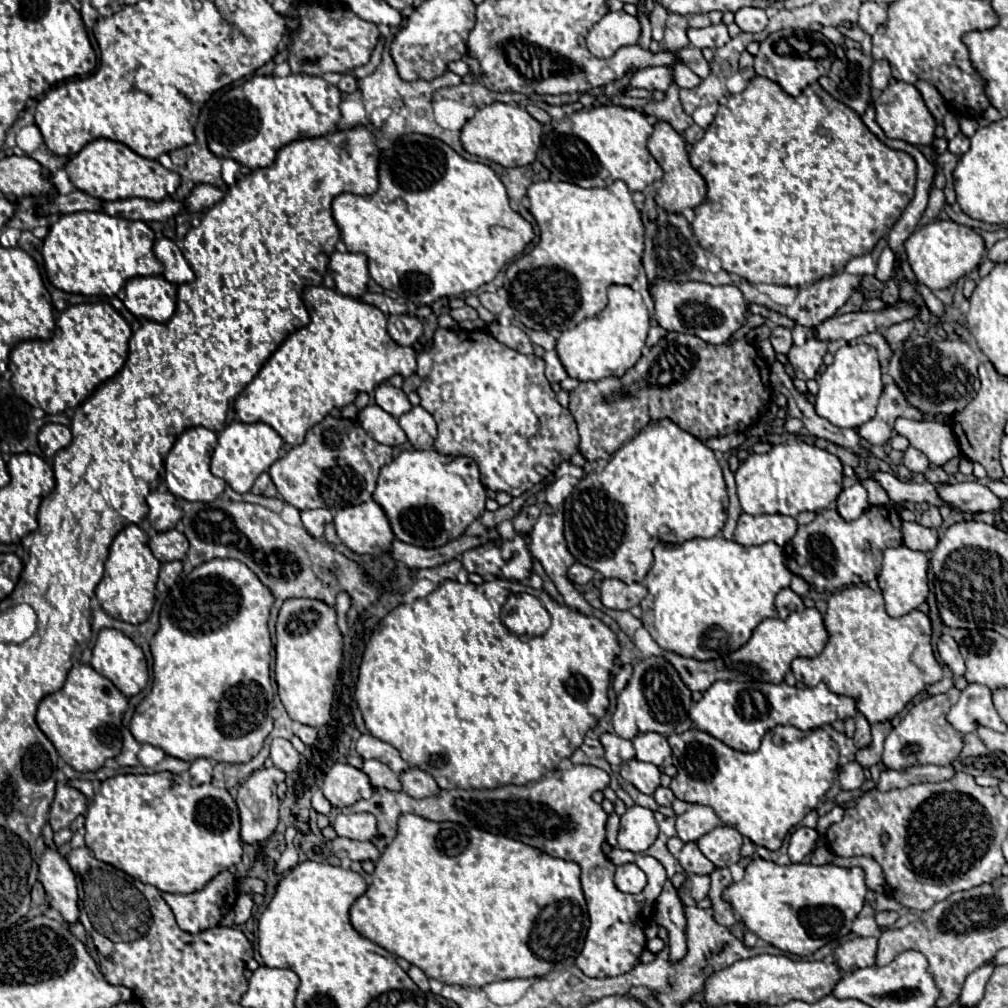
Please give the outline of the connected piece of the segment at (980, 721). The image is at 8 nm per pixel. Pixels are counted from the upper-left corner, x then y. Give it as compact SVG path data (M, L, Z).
M969 684L961 692L959 702L953 704L947 712L947 720L961 734L975 732L979 726L987 726L997 732L1007 730L1007 726L993 708L991 690L983 688L983 684Z

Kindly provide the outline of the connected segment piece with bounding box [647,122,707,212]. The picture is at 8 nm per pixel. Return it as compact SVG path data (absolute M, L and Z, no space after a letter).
M657 122L653 134L647 140L647 148L665 172L661 178L661 188L657 190L655 202L661 208L665 208L667 212L681 212L685 208L699 206L707 196L707 186L705 186L705 180L701 178L701 174L689 162L689 154L685 150L683 136L677 130L673 130L667 122Z

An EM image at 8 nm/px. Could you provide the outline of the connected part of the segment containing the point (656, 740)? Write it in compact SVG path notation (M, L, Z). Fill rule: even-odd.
M641 732L633 738L633 746L637 750L637 760L651 762L655 766L661 766L665 758L671 756L671 748L667 742L667 736L657 732Z

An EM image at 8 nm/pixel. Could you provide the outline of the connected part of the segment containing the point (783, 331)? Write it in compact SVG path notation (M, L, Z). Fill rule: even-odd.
M777 326L773 332L771 332L771 344L775 348L777 354L788 354L789 348L793 346L793 336L791 336L791 328L785 328L785 326Z

